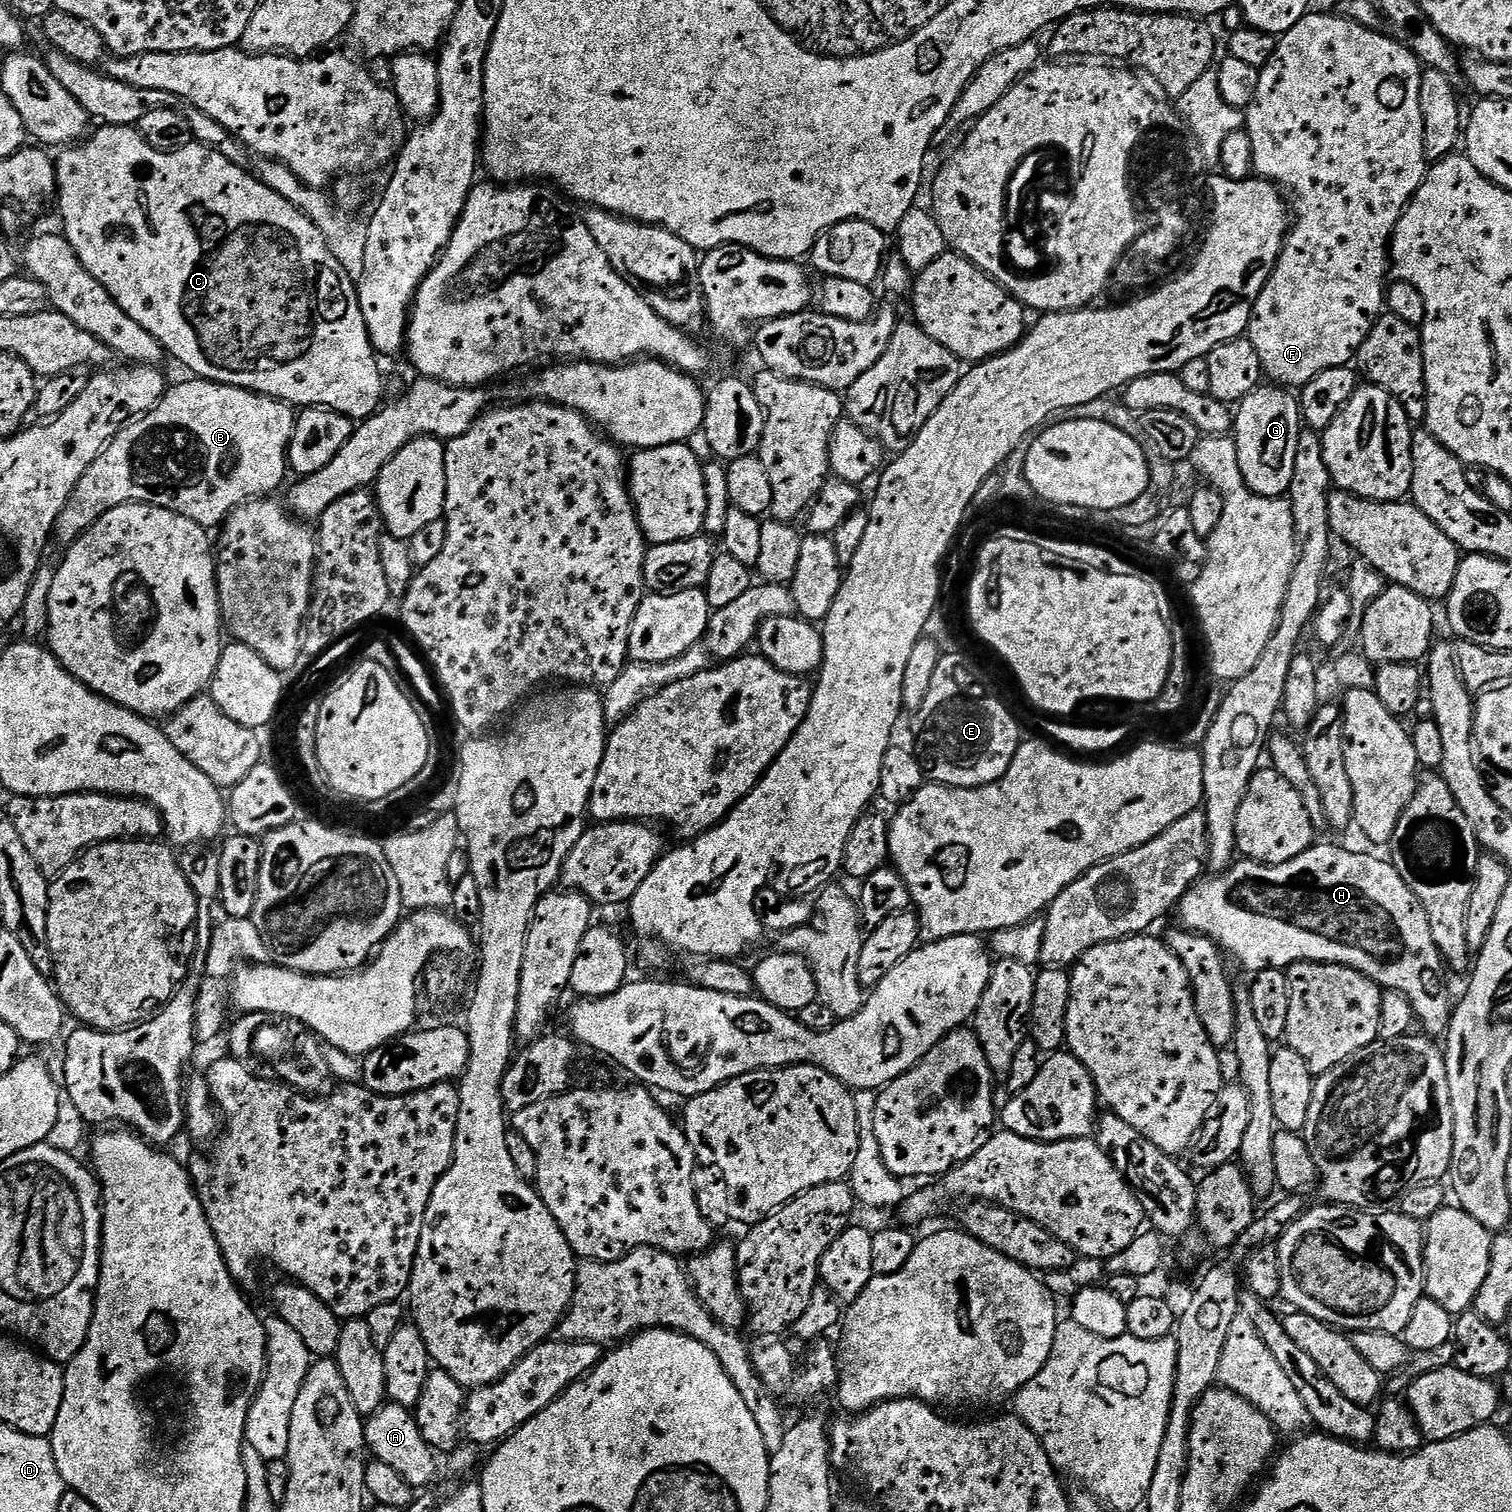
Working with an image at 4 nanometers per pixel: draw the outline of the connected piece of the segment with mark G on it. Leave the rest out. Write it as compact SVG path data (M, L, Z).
M1283 386L1255 388L1240 401L1234 412L1234 439L1238 446L1238 466L1250 491L1273 498L1287 493L1294 478L1294 458L1298 458L1301 431L1299 399Z

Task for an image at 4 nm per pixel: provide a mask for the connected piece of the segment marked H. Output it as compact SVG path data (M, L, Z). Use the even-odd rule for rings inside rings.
M1313 843L1311 848L1306 849L1298 858L1281 864L1258 864L1255 860L1240 858L1233 863L1231 868L1219 874L1208 874L1196 881L1192 889L1187 892L1178 905L1180 912L1179 923L1189 932L1195 932L1202 936L1208 936L1218 945L1229 957L1233 956L1249 974L1257 974L1271 968L1287 970L1294 964L1341 964L1347 968L1358 970L1362 975L1368 976L1381 989L1390 992L1401 992L1406 994L1408 1001L1414 1006L1417 1021L1424 1024L1423 1031L1433 1037L1440 1038L1447 1033L1448 1024L1452 1021L1454 1011L1454 1000L1448 997L1448 988L1444 985L1444 971L1446 965L1440 957L1438 946L1434 946L1434 934L1430 934L1430 922L1423 906L1418 898L1410 890L1410 886L1398 874L1398 870L1387 859L1379 860L1376 856L1367 856L1364 852L1351 852L1348 848L1339 848L1336 844Z

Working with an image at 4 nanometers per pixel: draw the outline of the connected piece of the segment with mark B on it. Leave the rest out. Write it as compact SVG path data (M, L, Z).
M187 379L182 381L181 384L174 385L173 388L171 385L165 391L164 397L145 416L141 416L139 420L134 420L131 424L127 424L109 442L106 450L102 454L98 454L98 458L90 466L90 470L86 470L86 474L82 474L78 486L74 486L74 494L70 494L62 514L58 514L56 531L54 533L57 541L60 539L64 546L71 546L85 530L90 526L94 526L94 522L98 522L98 518L102 518L102 514L106 514L123 504L153 504L155 508L165 508L171 512L177 512L194 522L198 522L206 529L215 530L215 528L219 529L223 525L235 508L242 506L246 501L260 497L268 498L275 493L272 491L283 482L284 475L289 475L290 472L288 466L288 443L292 437L292 428L296 424L296 416L293 409L285 404L283 400L276 400L273 396L262 396L258 392L250 392L247 388L235 388L229 384L217 384L215 380Z

